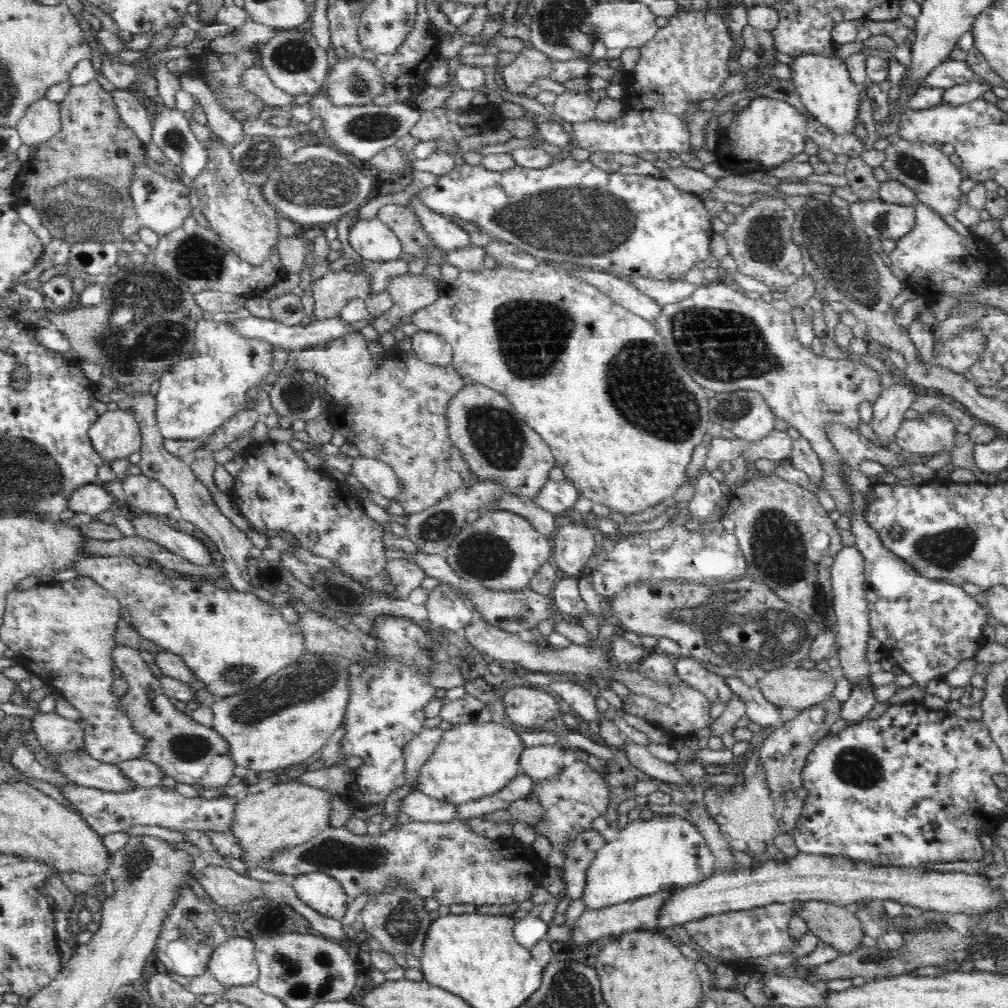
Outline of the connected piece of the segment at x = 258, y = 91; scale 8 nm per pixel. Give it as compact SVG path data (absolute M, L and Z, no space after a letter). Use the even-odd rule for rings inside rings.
M258 64L246 68L242 72L240 82L248 92L258 97L264 105L282 107L285 104L294 102L294 96L290 96L290 94L286 94L286 92L274 86L266 71Z

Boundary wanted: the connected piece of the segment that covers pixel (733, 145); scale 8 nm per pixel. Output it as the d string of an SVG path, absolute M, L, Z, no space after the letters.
M760 97L749 101L747 106L738 111L731 124L719 135L716 160L732 174L744 175L748 172L758 172L758 170L768 173L776 166L780 166L782 162L792 159L796 154L802 154L806 140L812 140L820 150L830 150L836 156L849 156L849 158L861 156L860 154L865 151L864 146L866 146L866 139L862 140L855 131L836 133L818 121L812 113L800 112L798 108L784 100Z

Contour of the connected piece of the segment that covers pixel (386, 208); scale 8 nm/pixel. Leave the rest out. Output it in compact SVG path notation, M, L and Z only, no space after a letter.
M386 204L380 208L376 217L380 222L389 226L402 241L402 254L400 258L406 263L412 262L411 254L418 249L426 247L432 255L431 264L444 264L443 251L436 248L431 250L435 244L428 238L428 235L422 230L422 225L413 210L407 205Z

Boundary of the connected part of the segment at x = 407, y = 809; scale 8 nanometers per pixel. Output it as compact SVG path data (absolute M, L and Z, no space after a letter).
M416 789L402 800L400 811L414 822L450 822L459 818L456 807L450 802L432 798Z

